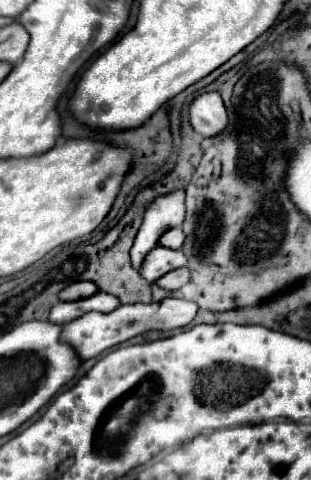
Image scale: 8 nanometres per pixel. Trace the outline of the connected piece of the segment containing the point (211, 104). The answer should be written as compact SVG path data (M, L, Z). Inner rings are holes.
M204 92L190 106L190 124L204 136L218 134L228 124L220 92Z

